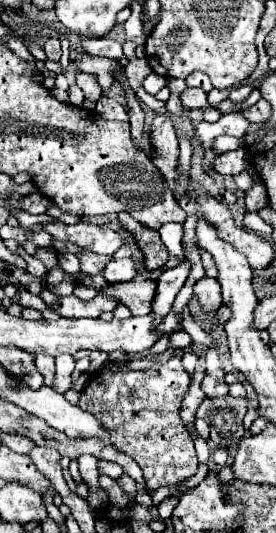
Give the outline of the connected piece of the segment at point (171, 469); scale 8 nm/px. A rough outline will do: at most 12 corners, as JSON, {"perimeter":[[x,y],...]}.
{"perimeter":[[180,357],[108,361],[78,407],[140,465],[150,493],[196,473]]}

